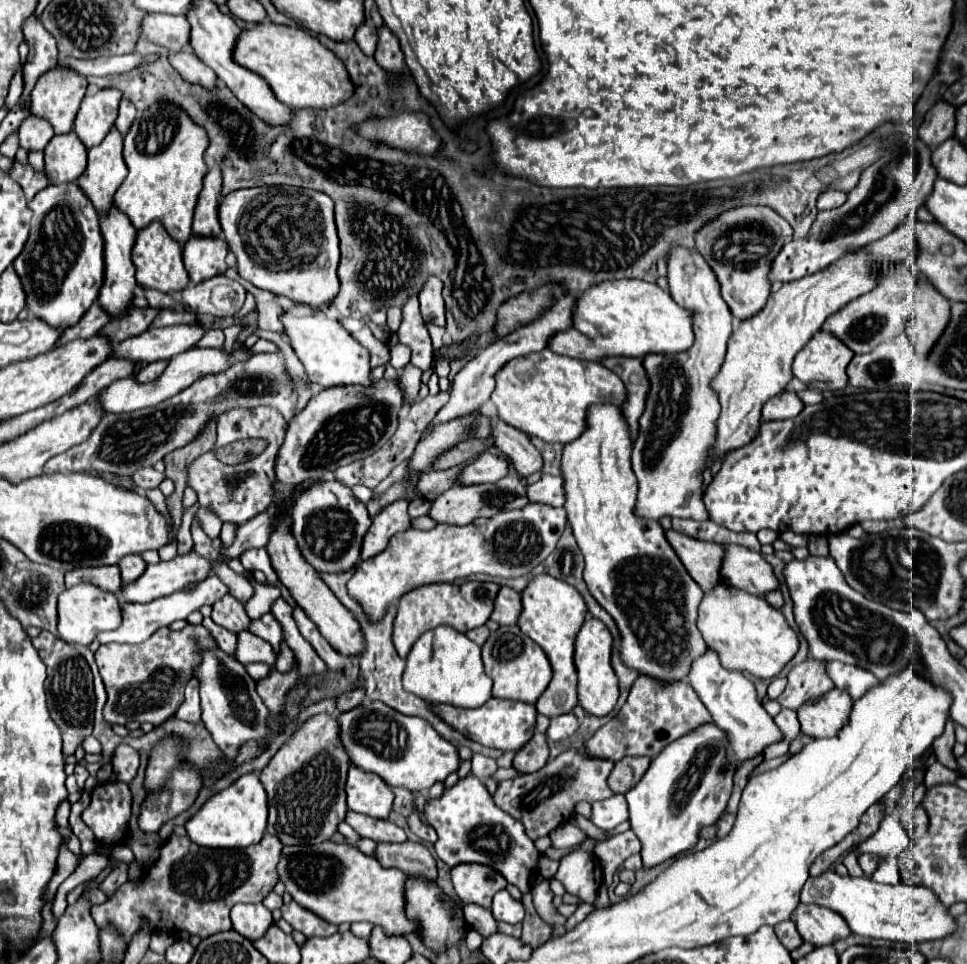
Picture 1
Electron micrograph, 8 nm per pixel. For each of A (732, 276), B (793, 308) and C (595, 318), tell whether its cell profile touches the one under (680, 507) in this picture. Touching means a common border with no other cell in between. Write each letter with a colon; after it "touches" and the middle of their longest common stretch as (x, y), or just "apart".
A: touches (719, 284)
B: touches (715, 389)
C: touches (691, 326)

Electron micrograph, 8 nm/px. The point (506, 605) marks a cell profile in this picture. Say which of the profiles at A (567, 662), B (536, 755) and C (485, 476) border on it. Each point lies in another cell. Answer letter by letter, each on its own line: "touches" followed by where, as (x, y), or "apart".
A: touches (522, 608)
B: apart
C: apart

